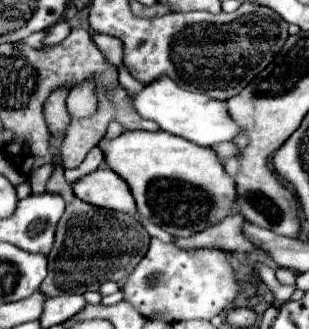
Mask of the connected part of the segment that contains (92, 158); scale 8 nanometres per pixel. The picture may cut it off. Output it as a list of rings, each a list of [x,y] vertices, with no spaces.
[[[93,147],[93,149],[87,153],[85,161],[83,161],[77,169],[73,169],[73,171],[65,171],[65,177],[67,177],[71,183],[75,183],[77,179],[81,179],[81,177],[85,177],[85,175],[97,171],[97,169],[101,167],[103,161],[105,161],[105,157],[103,157],[101,147]]]

